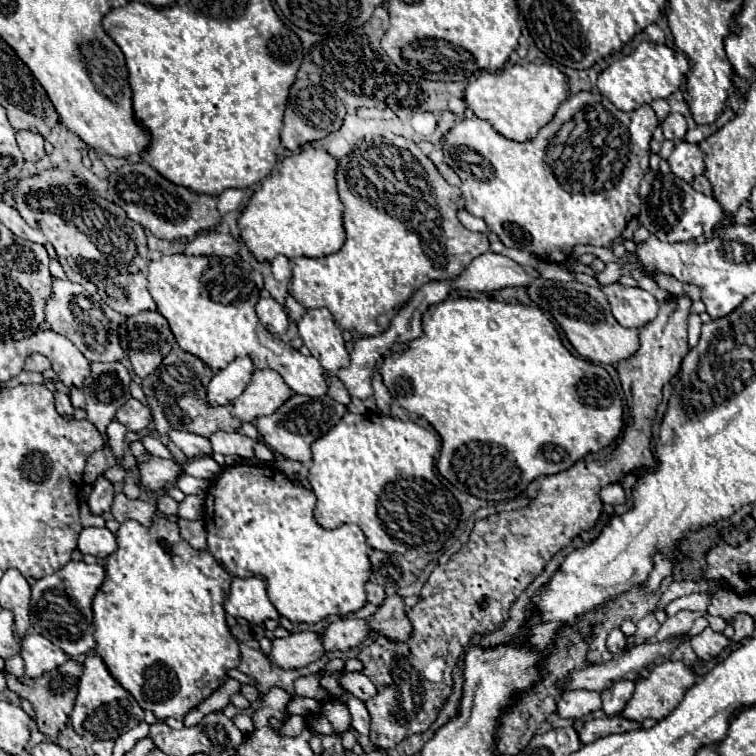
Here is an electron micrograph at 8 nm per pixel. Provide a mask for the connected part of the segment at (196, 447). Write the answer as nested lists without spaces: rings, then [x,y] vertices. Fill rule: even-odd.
[[[170,430],[168,432],[170,440],[188,456],[188,458],[194,458],[194,456],[200,456],[200,454],[210,454],[212,448],[210,448],[210,442],[198,434],[192,434],[192,432],[182,432],[182,430]]]

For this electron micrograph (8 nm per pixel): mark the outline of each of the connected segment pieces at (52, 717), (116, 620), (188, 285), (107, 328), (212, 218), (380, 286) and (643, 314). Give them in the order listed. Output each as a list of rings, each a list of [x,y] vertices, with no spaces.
[[[68,660],[64,666],[60,666],[58,670],[54,672],[46,672],[42,674],[40,678],[24,678],[24,680],[16,680],[12,674],[6,674],[8,678],[8,684],[14,684],[12,690],[18,694],[18,696],[24,696],[30,700],[32,708],[34,708],[34,722],[36,722],[36,728],[50,736],[50,738],[56,738],[60,734],[60,730],[66,726],[66,718],[68,714],[66,712],[72,712],[72,706],[74,706],[74,698],[76,698],[76,690],[78,690],[78,680],[80,680],[80,674],[82,674],[82,668],[74,662],[74,660]]]
[[[154,516],[150,526],[142,526],[136,520],[126,520],[124,524],[120,524],[118,532],[116,532],[116,542],[118,542],[118,550],[114,554],[110,554],[106,558],[106,578],[100,586],[100,590],[94,596],[92,602],[92,610],[94,610],[94,640],[96,640],[96,650],[102,656],[104,664],[108,666],[110,674],[136,698],[136,702],[144,708],[144,710],[152,710],[154,716],[158,720],[166,720],[166,718],[174,718],[174,720],[182,720],[192,708],[196,708],[202,700],[206,700],[214,690],[218,690],[224,684],[224,676],[230,668],[236,668],[240,662],[240,650],[238,650],[238,642],[236,638],[230,634],[228,626],[226,626],[226,612],[222,608],[222,602],[226,598],[226,590],[224,584],[230,584],[230,576],[228,572],[212,558],[212,554],[208,550],[196,550],[192,548],[178,530],[176,522],[166,520],[164,516]]]
[[[164,254],[160,260],[150,262],[148,288],[158,312],[168,320],[180,348],[198,356],[210,370],[222,370],[232,360],[250,356],[258,370],[278,372],[296,394],[314,398],[326,394],[328,386],[322,376],[324,368],[314,356],[302,356],[284,342],[280,342],[280,356],[272,352],[272,344],[278,340],[260,324],[254,312],[262,290],[262,276],[240,256],[208,258]]]
[[[54,278],[52,280],[52,294],[46,300],[46,322],[58,334],[64,334],[72,340],[72,344],[92,362],[114,362],[124,358],[124,350],[120,348],[120,340],[116,334],[116,326],[120,316],[110,310],[106,304],[98,302],[96,296],[88,296],[80,284]]]
[[[144,162],[124,164],[108,176],[108,194],[112,202],[126,210],[130,220],[138,222],[144,230],[150,230],[156,238],[180,240],[194,238],[200,230],[212,230],[220,224],[220,214],[216,210],[218,198],[206,194],[194,194],[184,186],[176,186],[162,178]]]
[[[396,136],[388,144],[370,146],[344,158],[346,160],[338,160],[336,182],[344,204],[346,242],[336,254],[318,260],[294,258],[290,280],[292,296],[304,308],[330,310],[342,330],[378,336],[390,326],[390,320],[410,302],[418,288],[434,280],[452,280],[460,276],[474,258],[490,248],[486,234],[470,232],[458,222],[456,200],[460,198],[460,188],[450,186],[412,140]]]
[[[616,282],[616,284],[604,286],[602,290],[620,326],[642,328],[644,324],[654,320],[654,316],[658,314],[656,298],[642,288],[628,288]]]

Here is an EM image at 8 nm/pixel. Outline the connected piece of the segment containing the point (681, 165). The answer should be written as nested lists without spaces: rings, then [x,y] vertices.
[[[680,142],[674,148],[674,152],[670,154],[668,164],[670,164],[672,174],[686,180],[688,184],[692,184],[694,176],[700,176],[706,170],[706,164],[702,160],[702,154],[700,154],[698,146],[690,144],[690,142]]]

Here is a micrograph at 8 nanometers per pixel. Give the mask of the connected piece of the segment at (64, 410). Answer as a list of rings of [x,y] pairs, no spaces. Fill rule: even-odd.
[[[60,390],[54,392],[54,398],[56,398],[56,410],[60,414],[64,414],[64,416],[72,416],[72,402],[70,402],[70,398],[64,392],[60,392]]]

